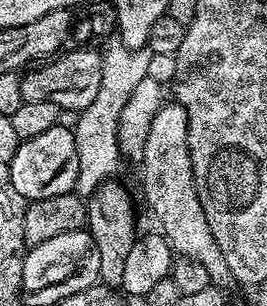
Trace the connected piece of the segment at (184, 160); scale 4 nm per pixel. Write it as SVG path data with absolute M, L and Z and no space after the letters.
M164 102L161 110L157 110L157 115L153 117L153 126L149 126L149 138L145 138L141 167L143 196L159 223L158 231L167 239L172 253L201 262L201 266L209 270L209 278L214 287L230 289L230 284L236 283L235 276L231 273L229 262L225 262L225 254L221 254L221 246L217 246L217 238L213 238L213 230L209 230L209 222L197 194L193 162L189 154L185 106L178 102Z

